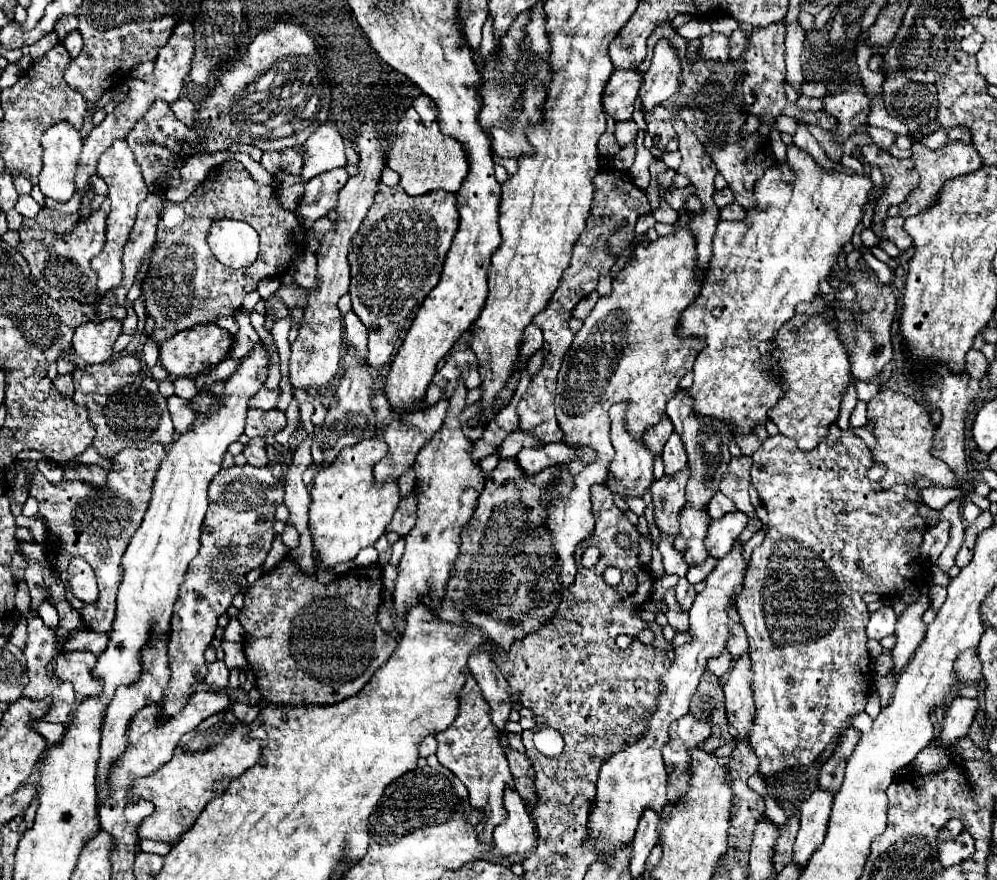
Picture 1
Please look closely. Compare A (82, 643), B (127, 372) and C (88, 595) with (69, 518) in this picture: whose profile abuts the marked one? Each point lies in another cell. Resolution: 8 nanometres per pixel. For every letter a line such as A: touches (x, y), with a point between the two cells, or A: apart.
A: touches (96, 631)
B: touches (139, 448)
C: touches (95, 577)

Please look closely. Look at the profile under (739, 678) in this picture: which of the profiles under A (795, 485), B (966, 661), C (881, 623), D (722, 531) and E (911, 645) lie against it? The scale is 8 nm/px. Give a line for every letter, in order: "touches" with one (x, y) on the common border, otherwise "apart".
A: touches (752, 694)
B: apart
C: apart
D: apart
E: apart

